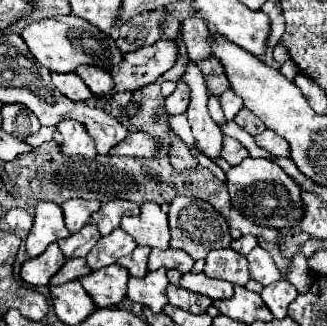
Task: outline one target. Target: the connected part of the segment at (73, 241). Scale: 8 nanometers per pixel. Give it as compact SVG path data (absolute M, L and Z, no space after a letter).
M88 223L84 225L78 233L70 235L68 239L60 239L58 245L62 249L62 253L70 259L70 257L86 257L88 251L96 245L96 241L100 239L100 233L96 229L96 225Z

